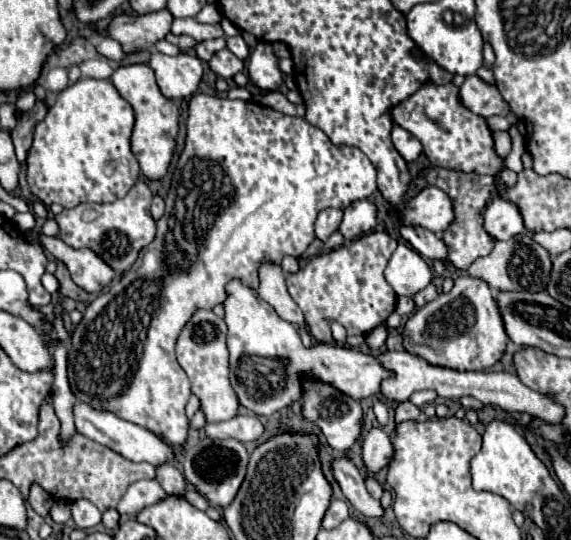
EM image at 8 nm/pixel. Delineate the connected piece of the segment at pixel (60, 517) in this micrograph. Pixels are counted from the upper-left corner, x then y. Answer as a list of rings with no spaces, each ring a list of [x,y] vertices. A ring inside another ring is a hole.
[[[57,500],[57,502],[51,506],[49,516],[53,518],[53,522],[65,524],[65,522],[71,518],[71,504],[69,504],[69,502],[63,502],[63,500]]]

